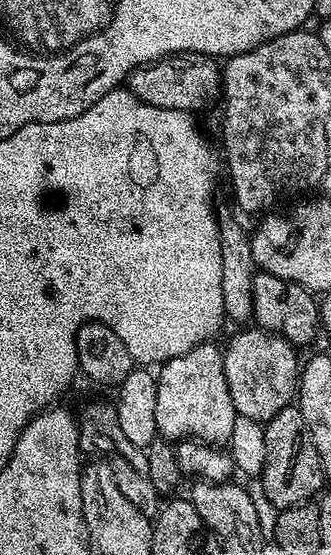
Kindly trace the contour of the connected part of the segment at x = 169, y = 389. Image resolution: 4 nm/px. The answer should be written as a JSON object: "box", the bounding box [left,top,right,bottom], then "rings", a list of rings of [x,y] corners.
{"box":[154,343,237,443],"rings":[[[212,343],[199,345],[159,366],[160,373],[155,374],[158,399],[154,419],[161,438],[195,439],[201,443],[229,440],[237,411],[230,399],[230,387],[226,387],[223,352],[214,346]]]}

